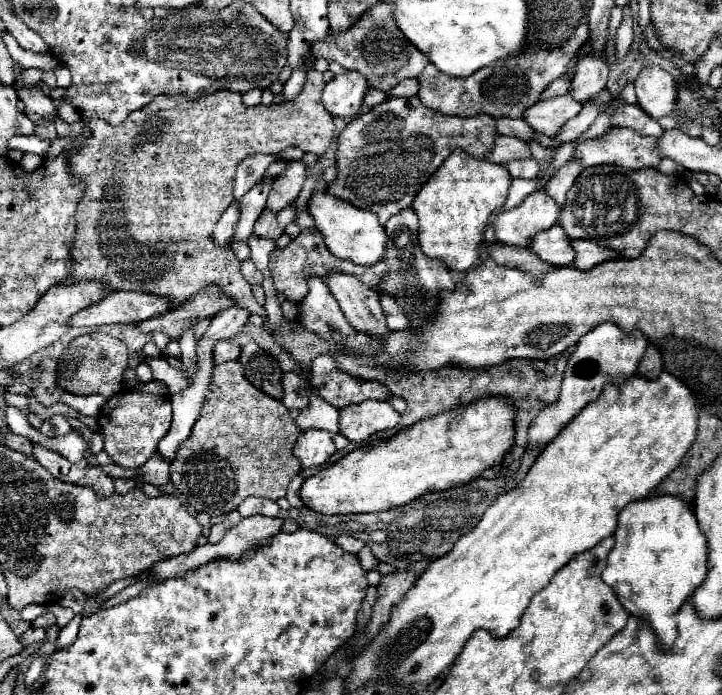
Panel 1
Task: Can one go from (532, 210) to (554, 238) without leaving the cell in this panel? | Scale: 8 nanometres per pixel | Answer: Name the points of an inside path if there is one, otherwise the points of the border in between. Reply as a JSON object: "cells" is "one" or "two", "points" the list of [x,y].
{"cells":"two","points":[[527,247],[529,246],[529,240],[534,238],[536,233],[551,229],[557,224]]}

